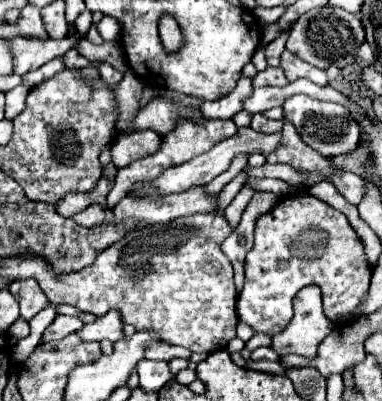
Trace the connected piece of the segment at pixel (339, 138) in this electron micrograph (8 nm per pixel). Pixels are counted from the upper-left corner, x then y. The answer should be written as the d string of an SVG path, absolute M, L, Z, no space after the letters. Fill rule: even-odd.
M291 96L285 104L283 104L283 116L280 120L271 120L270 124L266 124L267 118L263 114L255 114L253 116L253 122L251 122L251 128L255 132L261 132L265 134L274 134L281 132L285 122L291 122L295 126L295 130L299 132L301 140L311 146L313 150L317 150L321 156L327 156L327 158L333 158L337 154L347 154L347 152L353 152L359 144L359 126L357 122L351 118L349 110L341 104L335 104L335 102L321 102L321 100L315 100L315 98L309 98L309 96Z

